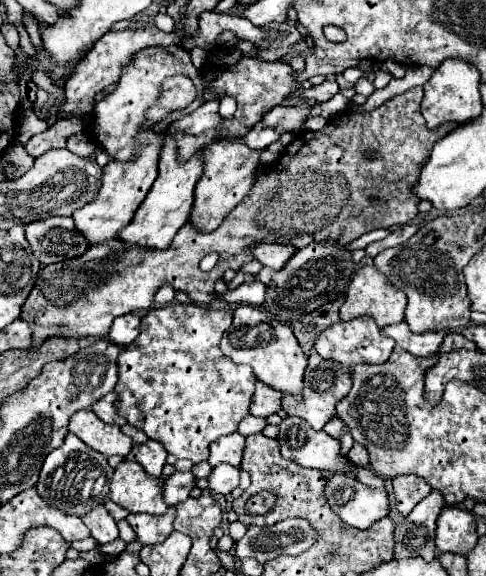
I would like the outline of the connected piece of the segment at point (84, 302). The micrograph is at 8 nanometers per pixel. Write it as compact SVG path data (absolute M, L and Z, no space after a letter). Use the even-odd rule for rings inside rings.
M413 87L413 89L409 89L407 93L395 95L393 99L389 99L387 103L383 103L381 107L373 109L371 113L355 113L355 111L349 111L349 109L347 109L347 113L341 113L341 115L329 119L329 123L327 123L321 131L307 131L307 129L305 129L305 131L297 133L295 139L293 139L293 143L287 147L285 155L281 157L279 167L277 167L275 171L269 171L269 173L257 173L257 183L253 185L249 197L247 197L247 199L245 199L233 213L229 213L229 215L225 217L225 221L223 221L215 231L211 231L211 233L203 233L203 231L199 231L197 227L193 227L191 221L187 221L187 225L181 227L181 231L175 235L173 243L171 243L169 249L165 249L165 251L157 251L157 249L149 249L149 247L125 247L125 243L123 243L123 249L113 249L111 245L91 245L91 247L89 247L83 255L79 255L79 257L65 259L65 261L61 261L61 263L51 263L51 265L47 265L47 267L43 267L43 269L39 271L39 279L37 279L37 283L35 283L35 287L33 287L33 291L31 291L31 295L27 297L27 301L25 301L25 305L23 305L23 313L21 313L21 319L25 319L25 321L31 325L31 329L33 329L33 347L37 349L45 339L49 339L49 337L63 337L63 335L65 335L65 337L77 337L77 339L81 339L81 337L89 337L89 335L105 337L105 335L109 333L109 327L111 327L111 323L113 323L115 317L125 315L125 313L147 311L147 309L153 305L153 297L155 297L157 289L159 289L163 283L171 283L177 291L187 291L193 303L205 303L205 305L207 305L207 303L213 303L213 299L215 299L215 287L213 287L215 281L223 275L223 271L225 271L227 267L239 271L245 263L251 263L251 261L253 261L253 247L255 247L255 245L261 245L261 243L285 243L285 245L293 245L293 247L297 247L297 249L303 249L303 247L307 247L307 245L311 245L311 243L321 243L321 241L335 241L335 243L339 243L339 245L347 245L347 243L351 243L353 239L357 239L357 237L361 237L363 233L369 233L369 231L373 231L373 229L377 229L377 227L395 227L395 225L405 225L405 223L409 223L409 221L419 213L419 211L417 211L417 203L419 203L419 201L417 201L417 197L411 193L411 185L417 181L421 167L427 163L433 145L435 145L441 137L445 137L445 135L449 135L453 129L457 129L457 125L461 125L461 123L445 123L445 125L441 125L441 127L437 127L437 129L427 129L425 119L423 119L421 111L419 111L421 99L423 99L423 87ZM213 251L219 255L219 261L217 261L217 265L215 265L213 271L203 273L203 271L199 269L199 261L201 261L205 255L213 253Z

